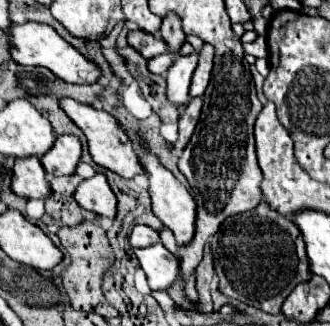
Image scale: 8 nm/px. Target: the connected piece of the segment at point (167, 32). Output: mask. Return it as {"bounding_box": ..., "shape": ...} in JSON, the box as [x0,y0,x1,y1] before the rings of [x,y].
{"bounding_box":[160,17,184,53],"shape":[[[166,17],[160,27],[160,37],[168,45],[168,51],[178,53],[180,47],[184,45],[184,31],[180,29],[180,19],[178,17]]]}

